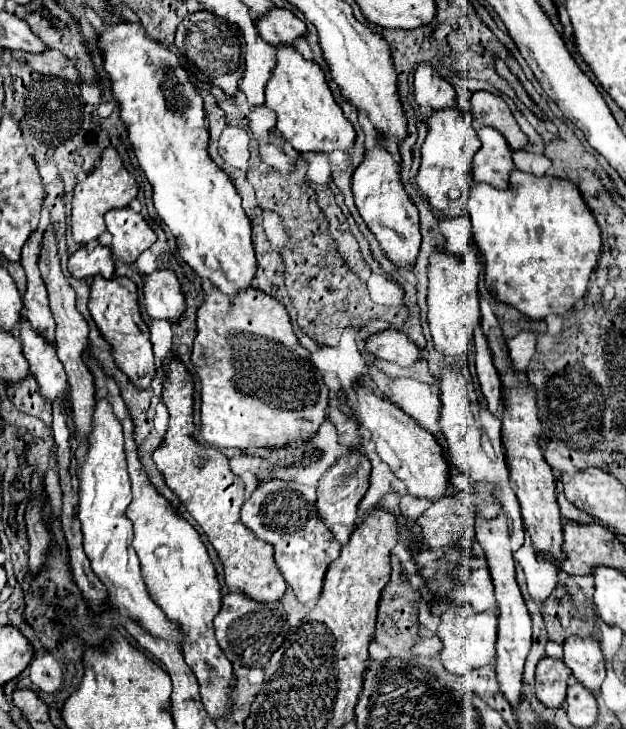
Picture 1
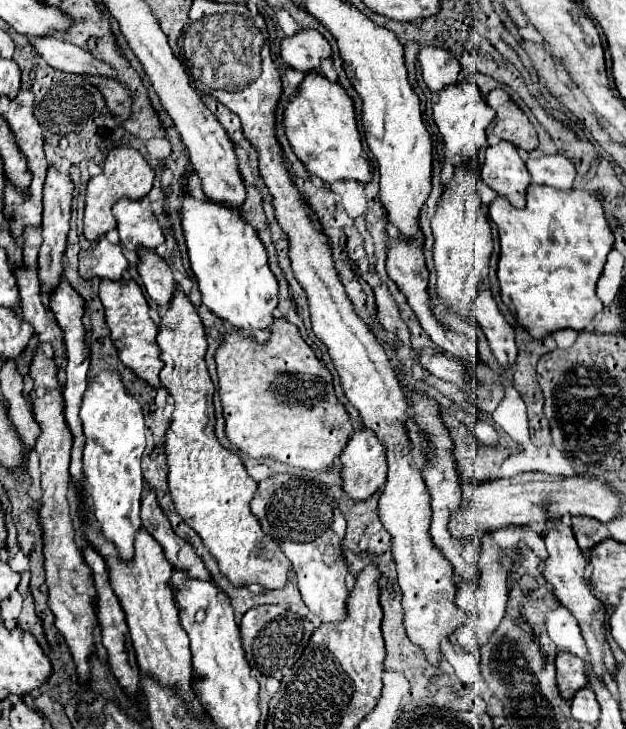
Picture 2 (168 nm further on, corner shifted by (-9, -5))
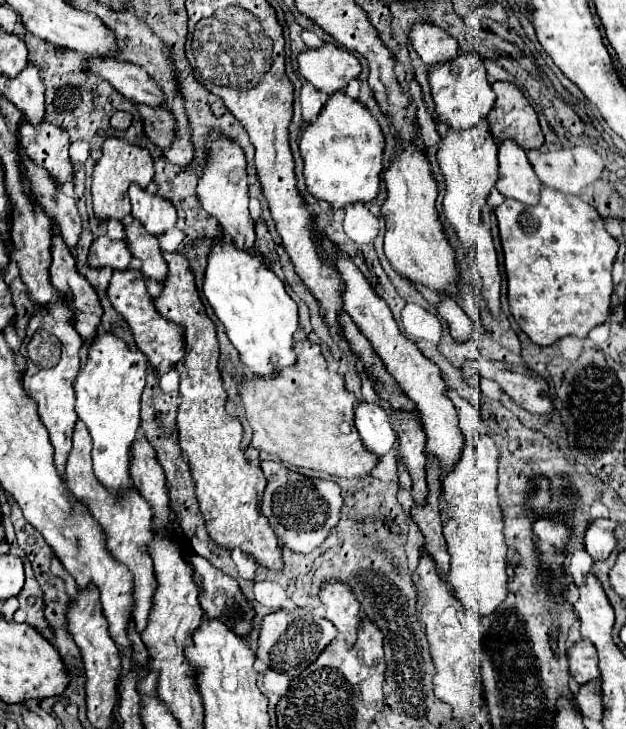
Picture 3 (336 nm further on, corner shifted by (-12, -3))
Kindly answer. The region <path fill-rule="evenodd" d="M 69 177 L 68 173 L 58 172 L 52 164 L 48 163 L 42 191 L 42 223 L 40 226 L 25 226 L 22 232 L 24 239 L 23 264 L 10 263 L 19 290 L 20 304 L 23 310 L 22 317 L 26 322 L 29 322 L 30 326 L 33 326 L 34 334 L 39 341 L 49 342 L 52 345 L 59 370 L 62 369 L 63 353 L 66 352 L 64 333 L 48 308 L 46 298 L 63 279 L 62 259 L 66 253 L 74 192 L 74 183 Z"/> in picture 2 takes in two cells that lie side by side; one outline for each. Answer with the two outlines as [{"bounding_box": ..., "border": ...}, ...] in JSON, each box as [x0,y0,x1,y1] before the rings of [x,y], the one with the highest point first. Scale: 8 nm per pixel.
[{"bounding_box":[38,163,74,299],"border":[[[48,163],[45,175],[45,185],[42,191],[42,236],[43,243],[38,252],[39,261],[39,281],[41,283],[42,295],[46,299],[50,292],[54,290],[63,279],[62,259],[66,253],[66,244],[70,228],[72,213],[72,197],[74,183],[69,178],[68,173],[58,172],[52,164]]]},{"bounding_box":[10,226,66,369],"border":[[[25,226],[22,232],[24,244],[22,247],[23,264],[16,265],[10,263],[13,275],[16,279],[16,284],[20,295],[20,304],[23,310],[22,317],[29,322],[30,326],[34,328],[34,334],[38,337],[39,341],[49,342],[55,354],[55,361],[58,369],[62,369],[61,363],[63,362],[63,353],[66,352],[63,329],[59,327],[57,320],[53,313],[47,306],[46,299],[42,295],[41,283],[39,281],[39,261],[38,252],[43,243],[42,228],[40,226]]]}]

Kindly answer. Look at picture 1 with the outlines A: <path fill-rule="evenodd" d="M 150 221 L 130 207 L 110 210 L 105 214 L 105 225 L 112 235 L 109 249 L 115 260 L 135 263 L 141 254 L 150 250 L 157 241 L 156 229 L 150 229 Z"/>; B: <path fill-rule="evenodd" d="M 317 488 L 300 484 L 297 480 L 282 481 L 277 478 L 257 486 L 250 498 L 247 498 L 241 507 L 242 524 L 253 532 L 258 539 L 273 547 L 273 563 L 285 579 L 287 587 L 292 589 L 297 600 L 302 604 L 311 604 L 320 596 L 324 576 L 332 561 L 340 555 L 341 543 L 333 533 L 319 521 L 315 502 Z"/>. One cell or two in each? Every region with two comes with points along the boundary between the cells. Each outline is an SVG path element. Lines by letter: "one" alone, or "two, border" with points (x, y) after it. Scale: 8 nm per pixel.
A: one
B: one

